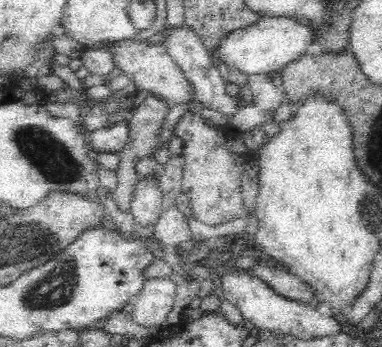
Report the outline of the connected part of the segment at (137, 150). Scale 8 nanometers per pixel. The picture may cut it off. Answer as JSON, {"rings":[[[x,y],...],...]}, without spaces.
{"rings":[[[143,94],[142,100],[138,103],[135,103],[132,112],[127,117],[128,123],[128,139],[126,145],[123,147],[123,150],[119,152],[121,155],[121,160],[119,160],[119,168],[117,168],[117,178],[118,183],[116,187],[111,191],[111,196],[115,200],[118,208],[123,212],[129,212],[129,203],[132,197],[132,186],[135,181],[138,181],[138,178],[141,175],[137,174],[134,167],[139,162],[139,160],[144,157],[150,157],[157,142],[159,142],[159,132],[165,124],[165,118],[169,114],[169,109],[172,103],[163,99],[161,95],[157,94]]]}

